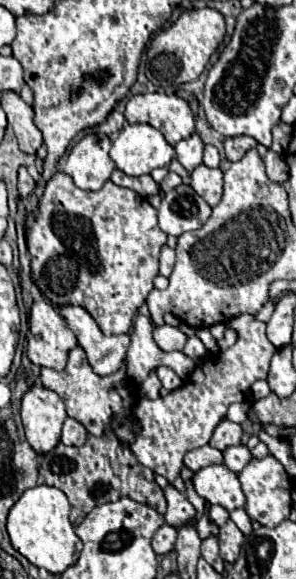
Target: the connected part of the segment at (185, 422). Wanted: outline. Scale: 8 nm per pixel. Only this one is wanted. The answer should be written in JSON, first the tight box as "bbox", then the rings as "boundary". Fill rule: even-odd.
{"bbox":[132,315,276,483],"boundary":[[[238,315],[228,321],[228,327],[238,331],[236,345],[216,355],[216,361],[202,361],[180,389],[168,393],[166,397],[158,397],[156,401],[142,397],[132,411],[142,425],[140,437],[132,443],[134,455],[142,465],[166,477],[170,483],[182,469],[184,453],[210,441],[214,427],[226,417],[228,405],[246,401],[250,385],[256,379],[266,379],[270,359],[276,351],[266,337],[266,325],[256,321],[252,315]]]}

